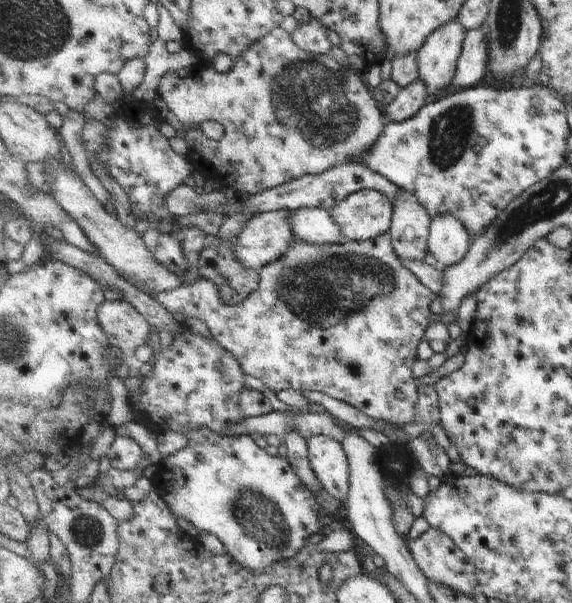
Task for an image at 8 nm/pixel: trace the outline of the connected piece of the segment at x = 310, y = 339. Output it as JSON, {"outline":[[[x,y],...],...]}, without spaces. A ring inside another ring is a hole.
{"outline":[[[390,232],[382,234],[371,240],[362,240],[348,242],[345,244],[332,244],[325,246],[317,246],[307,241],[296,239],[293,245],[288,247],[285,256],[275,262],[267,263],[265,266],[257,269],[261,275],[259,288],[251,293],[241,304],[227,304],[222,297],[220,288],[212,281],[200,277],[196,282],[189,286],[182,286],[169,292],[154,292],[146,290],[141,284],[134,284],[139,290],[150,294],[154,299],[158,300],[171,314],[182,313],[184,319],[187,317],[196,317],[201,319],[210,329],[211,337],[218,343],[222,344],[238,361],[241,363],[242,369],[252,377],[259,379],[273,392],[282,391],[282,389],[298,389],[300,392],[310,390],[313,392],[322,392],[341,402],[349,403],[356,409],[363,411],[366,415],[377,420],[387,421],[388,424],[395,426],[403,426],[406,423],[416,421],[417,401],[419,398],[419,389],[416,389],[416,381],[414,381],[413,365],[418,360],[418,345],[420,341],[425,339],[426,330],[432,320],[430,305],[436,299],[436,294],[426,287],[422,280],[414,275],[410,268],[407,268],[400,259],[397,251],[393,246],[393,237]],[[396,393],[403,393],[403,399],[400,399]]]}

